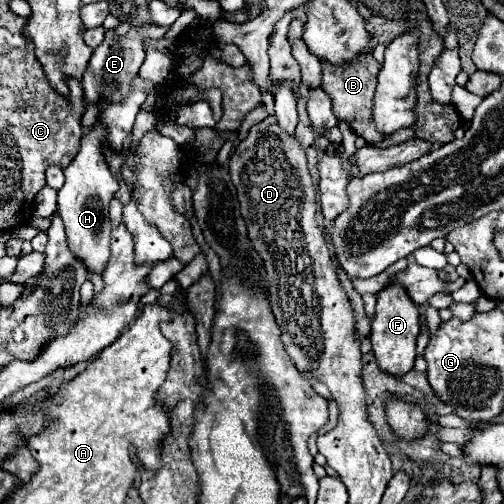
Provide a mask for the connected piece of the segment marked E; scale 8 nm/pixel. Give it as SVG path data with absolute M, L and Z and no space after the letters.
M120 23L114 31L106 31L106 39L100 47L94 49L94 55L90 59L88 71L84 75L84 91L86 91L86 103L90 105L88 111L82 117L82 129L88 131L94 127L98 119L98 111L104 111L110 103L118 103L124 99L130 91L132 79L138 73L140 65L144 63L144 51L142 51L142 39L144 37L164 37L168 33L166 27L160 25L146 25L146 27L134 27L130 23Z

